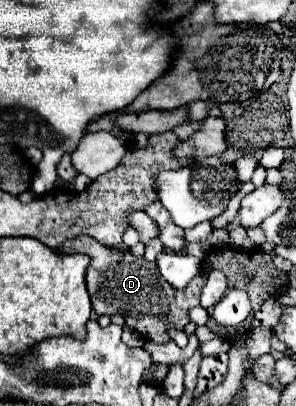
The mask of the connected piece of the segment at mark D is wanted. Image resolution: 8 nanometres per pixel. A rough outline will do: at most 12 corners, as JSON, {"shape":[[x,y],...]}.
{"shape":[[66,241],[86,253],[86,287],[98,315],[122,315],[154,343],[166,323],[184,329],[206,273],[174,289],[156,263],[100,245]]}

